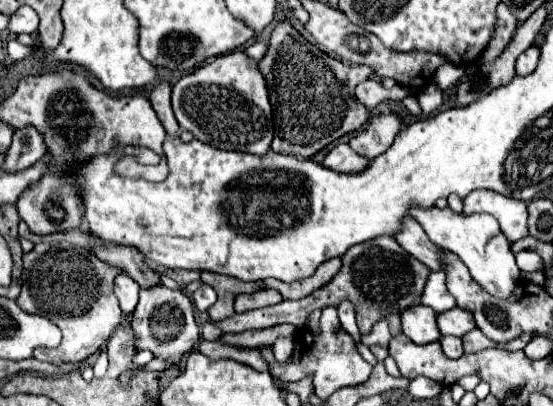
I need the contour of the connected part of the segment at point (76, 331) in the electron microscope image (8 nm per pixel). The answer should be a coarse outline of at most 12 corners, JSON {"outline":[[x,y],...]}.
{"outline":[[50,242],[22,256],[16,304],[52,320],[60,366],[98,352],[122,318],[122,268]]}

